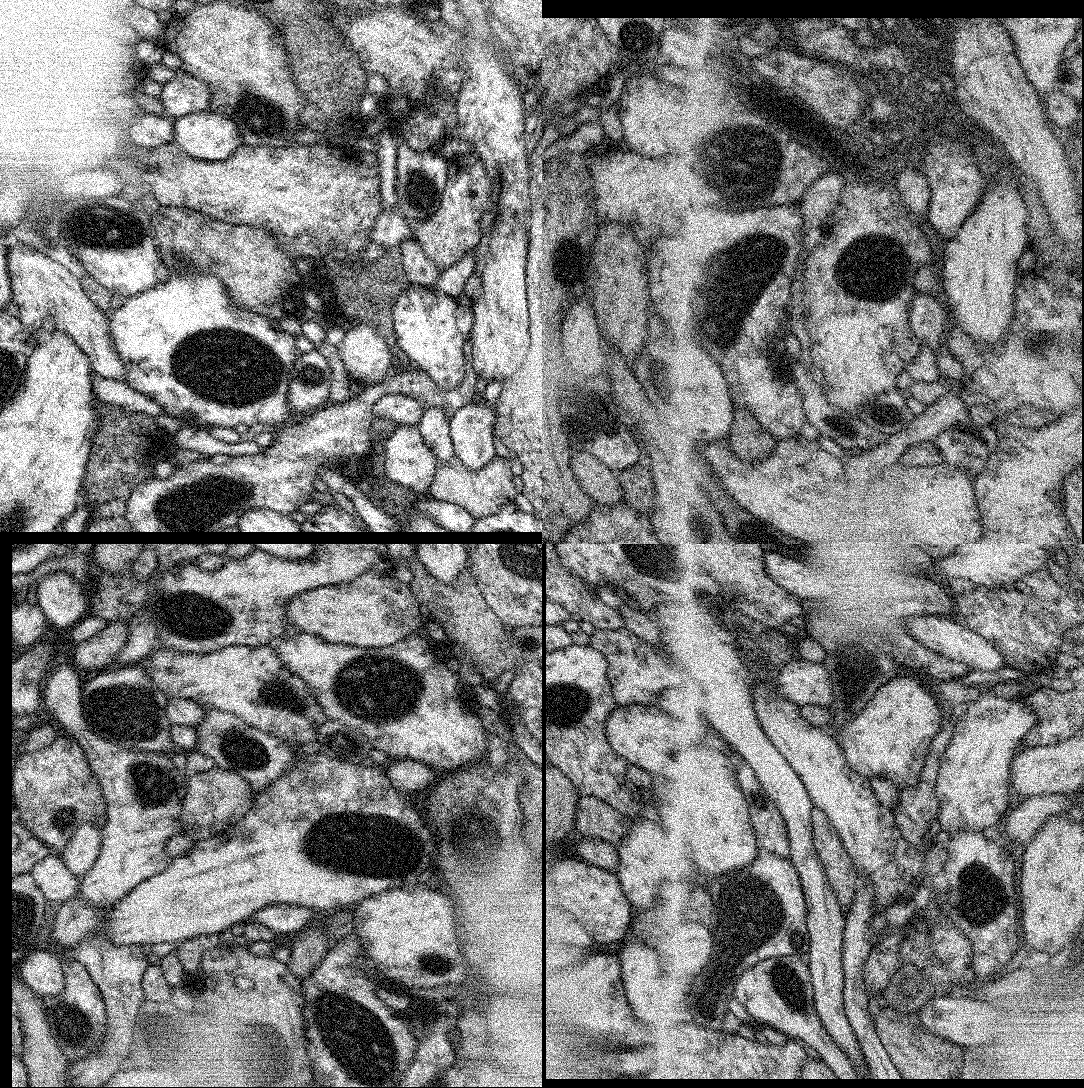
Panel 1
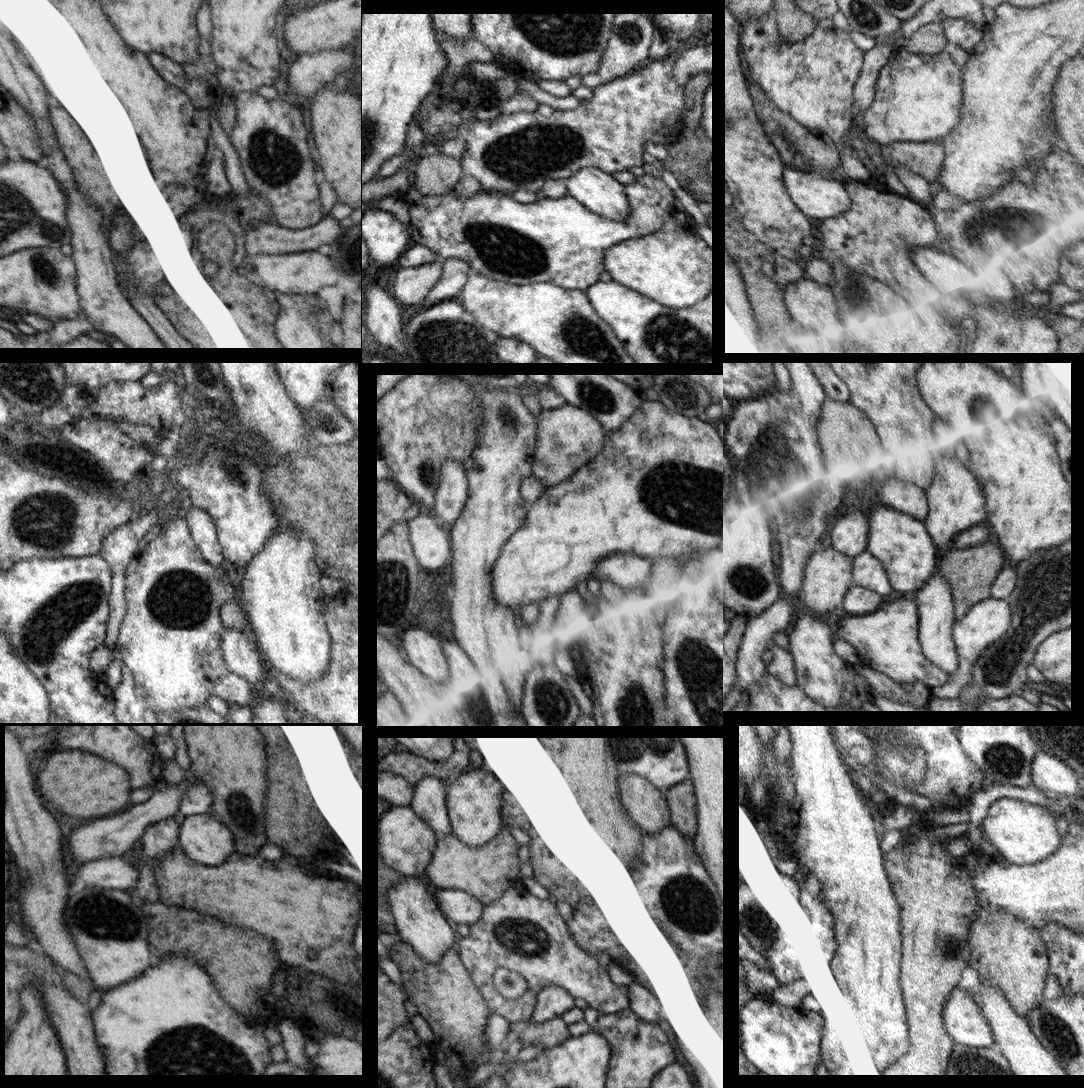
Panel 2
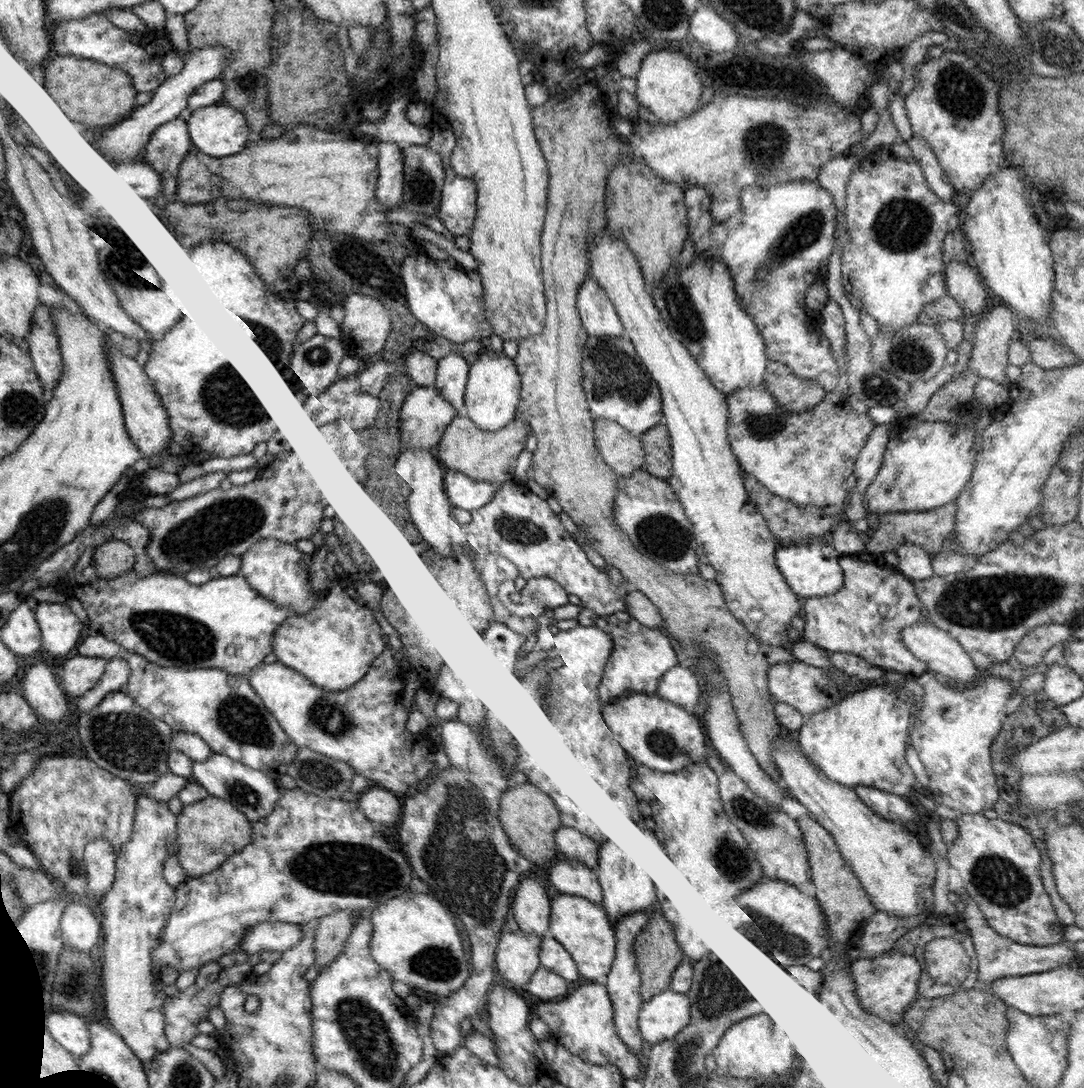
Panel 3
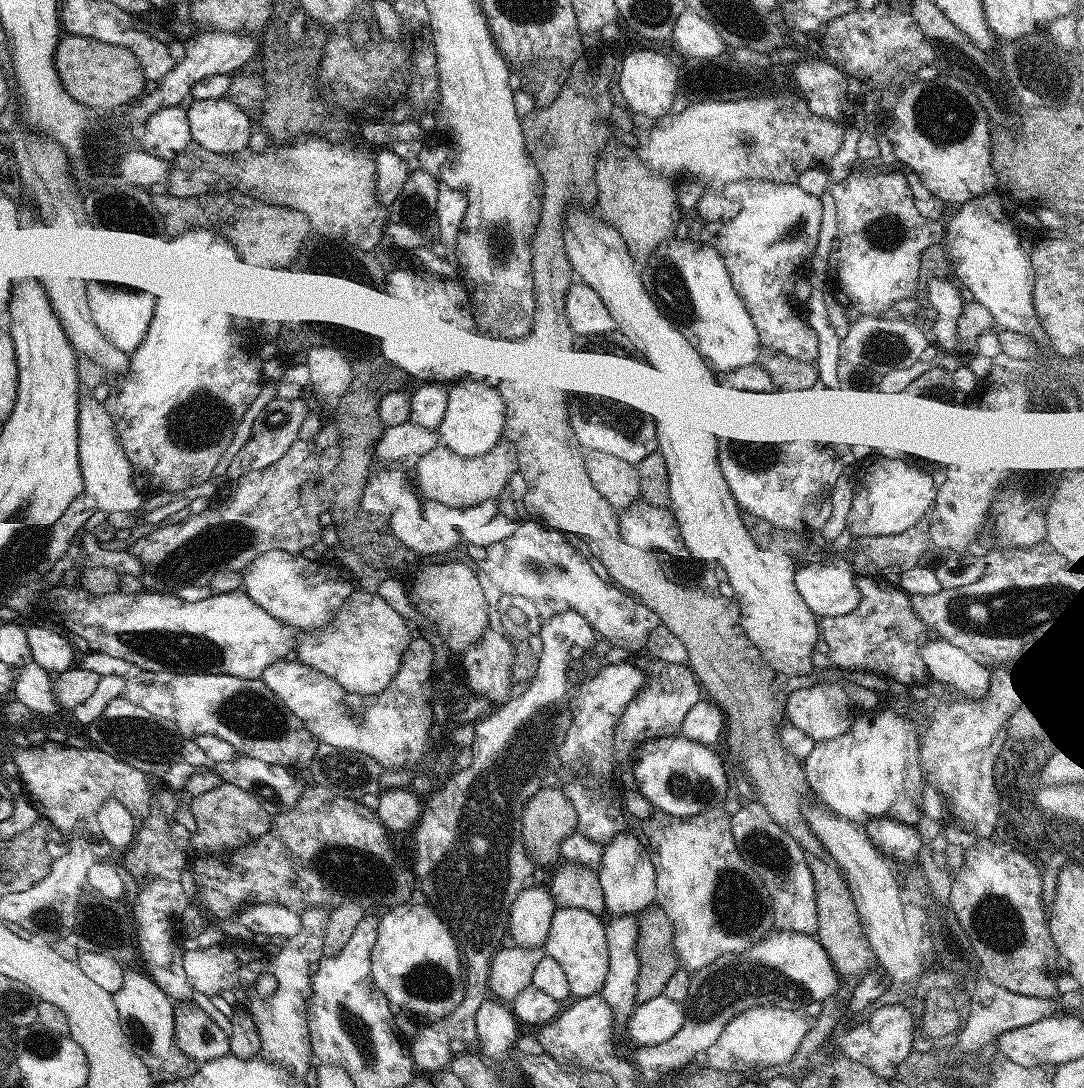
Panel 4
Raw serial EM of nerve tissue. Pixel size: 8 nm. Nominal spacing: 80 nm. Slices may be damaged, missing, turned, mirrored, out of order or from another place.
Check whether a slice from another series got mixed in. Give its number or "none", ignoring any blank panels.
none

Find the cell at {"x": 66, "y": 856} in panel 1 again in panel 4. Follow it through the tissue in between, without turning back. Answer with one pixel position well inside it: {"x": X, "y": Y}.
{"x": 116, "y": 821}

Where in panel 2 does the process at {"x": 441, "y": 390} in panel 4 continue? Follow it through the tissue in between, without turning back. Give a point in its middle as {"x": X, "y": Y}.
{"x": 429, "y": 802}

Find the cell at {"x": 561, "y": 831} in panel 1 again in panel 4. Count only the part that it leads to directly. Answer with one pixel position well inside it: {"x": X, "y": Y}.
{"x": 549, "y": 817}

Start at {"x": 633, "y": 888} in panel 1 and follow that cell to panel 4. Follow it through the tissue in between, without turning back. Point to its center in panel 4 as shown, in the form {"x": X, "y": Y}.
{"x": 629, "y": 880}

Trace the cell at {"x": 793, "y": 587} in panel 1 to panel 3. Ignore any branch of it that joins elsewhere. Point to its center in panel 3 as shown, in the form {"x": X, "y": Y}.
{"x": 811, "y": 568}

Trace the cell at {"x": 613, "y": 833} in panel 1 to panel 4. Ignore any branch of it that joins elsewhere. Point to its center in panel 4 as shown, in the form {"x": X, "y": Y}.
{"x": 576, "y": 849}

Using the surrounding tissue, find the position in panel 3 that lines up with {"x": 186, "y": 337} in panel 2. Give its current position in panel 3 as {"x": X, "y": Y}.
{"x": 934, "y": 1044}

